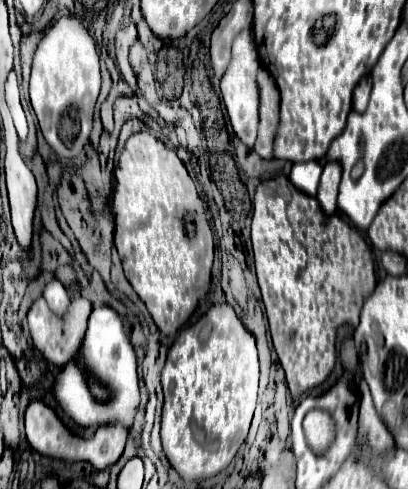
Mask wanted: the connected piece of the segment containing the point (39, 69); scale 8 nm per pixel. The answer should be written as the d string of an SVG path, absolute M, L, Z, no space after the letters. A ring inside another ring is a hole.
M59 18L45 30L43 40L37 46L29 84L31 106L37 114L39 128L47 144L59 156L77 156L87 144L99 86L101 74L95 40L77 18Z

